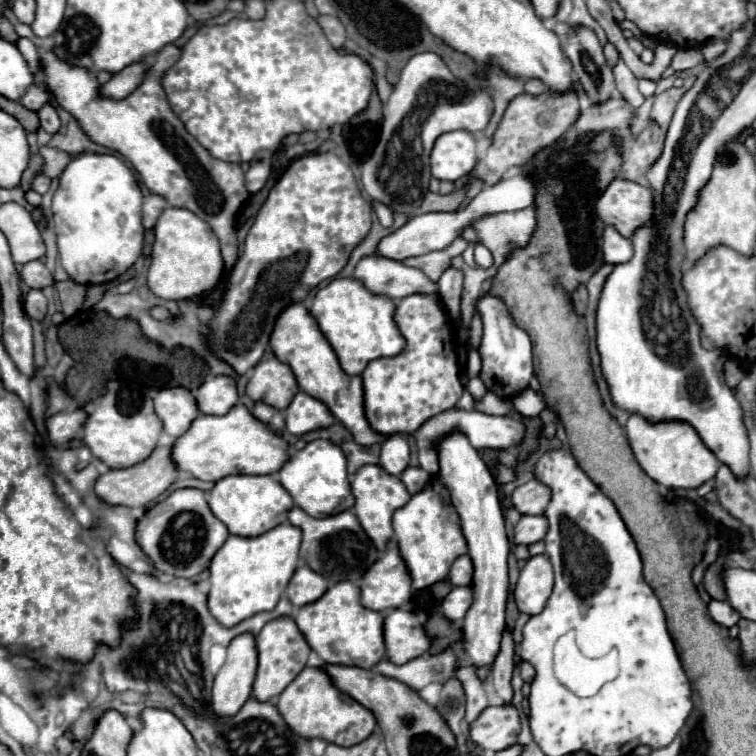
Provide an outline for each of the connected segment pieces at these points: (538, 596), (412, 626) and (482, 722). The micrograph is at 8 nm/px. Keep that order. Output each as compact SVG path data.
M545 554L531 556L523 566L517 586L515 586L515 602L519 612L529 616L539 614L545 608L547 598L553 590L553 566Z
M397 608L385 616L385 646L393 664L405 664L425 654L431 640L413 612Z
M513 704L489 706L471 724L471 740L483 750L505 750L517 742L521 732L519 712Z

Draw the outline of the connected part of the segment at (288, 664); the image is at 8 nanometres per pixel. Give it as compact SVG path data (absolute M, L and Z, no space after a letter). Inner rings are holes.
M281 616L275 618L273 622L267 622L263 630L257 634L257 650L259 650L259 668L253 684L253 696L261 702L279 696L295 680L295 676L307 666L307 658L311 652L305 636L301 634L301 630L297 628L291 616Z

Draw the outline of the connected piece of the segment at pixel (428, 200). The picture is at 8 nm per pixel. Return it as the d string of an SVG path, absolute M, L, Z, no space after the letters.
M457 190L457 192L449 194L449 196L441 196L441 194L431 194L429 192L419 210L421 212L453 212L461 204L463 196L465 196L465 190Z

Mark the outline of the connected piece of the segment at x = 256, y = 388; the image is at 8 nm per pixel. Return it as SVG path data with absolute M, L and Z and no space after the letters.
M275 356L261 360L253 368L253 374L247 382L247 394L251 400L265 402L277 410L285 410L297 392L299 384L293 370Z

